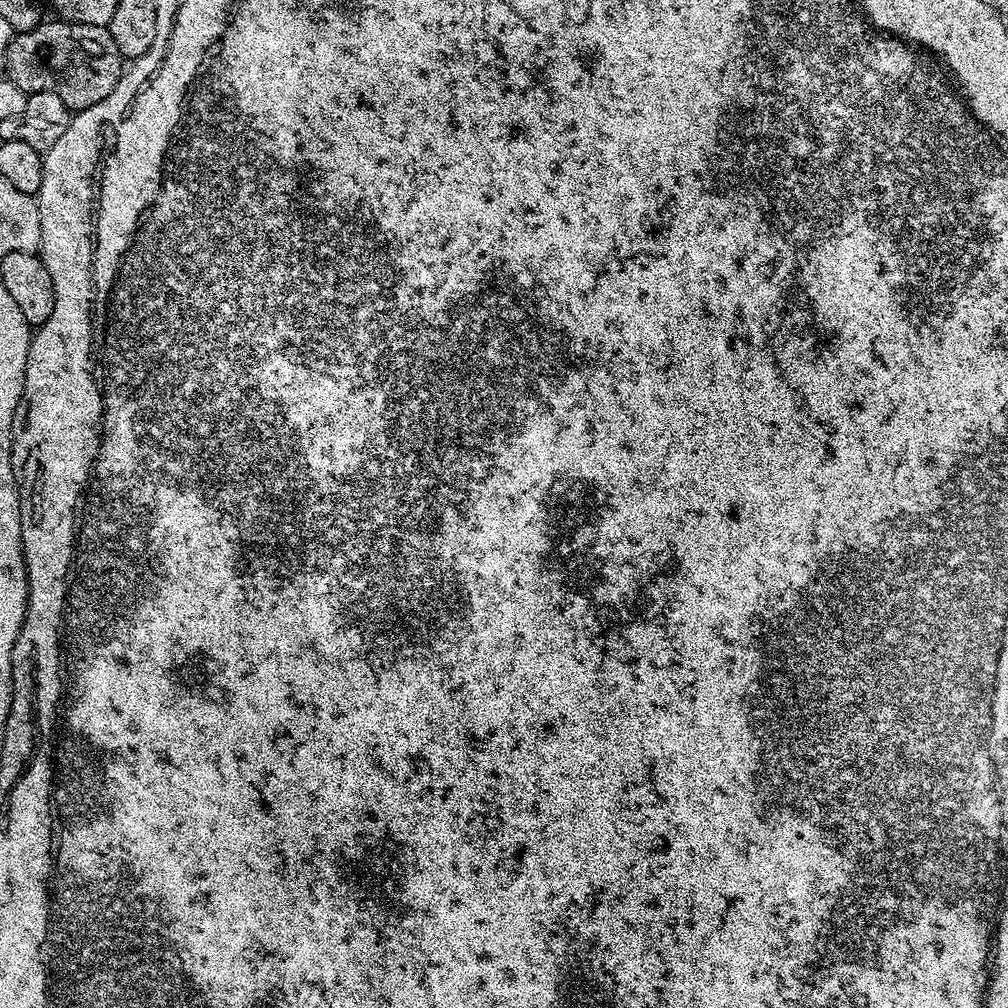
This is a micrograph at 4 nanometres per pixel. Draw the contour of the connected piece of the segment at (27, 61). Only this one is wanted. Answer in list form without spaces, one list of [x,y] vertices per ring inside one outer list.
[[[59,18],[53,21],[53,24],[41,22],[30,30],[13,35],[2,66],[3,71],[8,71],[5,72],[7,79],[29,94],[58,94],[69,110],[89,108],[94,102],[102,102],[102,98],[118,86],[126,68],[118,46],[114,46],[114,38],[110,38],[105,26],[73,24]]]

